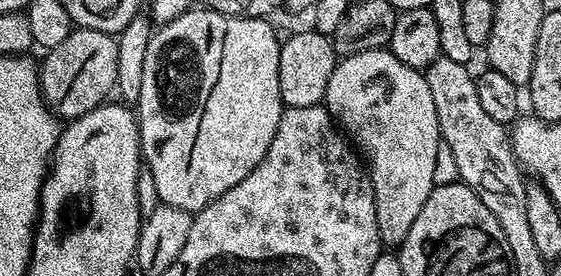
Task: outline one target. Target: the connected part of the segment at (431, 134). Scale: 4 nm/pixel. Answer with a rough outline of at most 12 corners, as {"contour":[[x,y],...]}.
{"contour":[[388,49],[338,58],[323,106],[367,160],[400,248],[443,151],[424,74]]}

